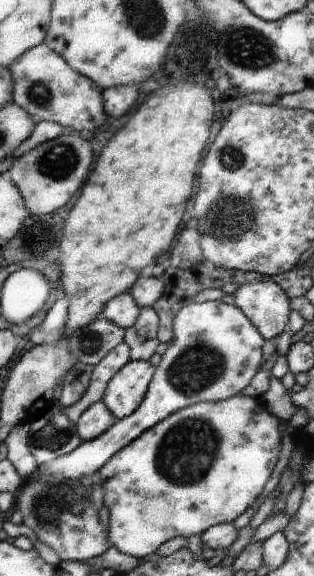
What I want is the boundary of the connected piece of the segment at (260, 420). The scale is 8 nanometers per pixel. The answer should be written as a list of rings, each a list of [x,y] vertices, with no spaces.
[[[242,394],[222,402],[198,402],[174,412],[114,454],[114,458],[100,470],[104,506],[110,512],[110,544],[136,560],[142,560],[154,554],[158,546],[172,536],[188,538],[192,534],[202,534],[220,522],[228,524],[236,520],[262,492],[270,470],[276,464],[278,450],[278,420],[270,412],[258,410],[258,402],[244,398]]]

